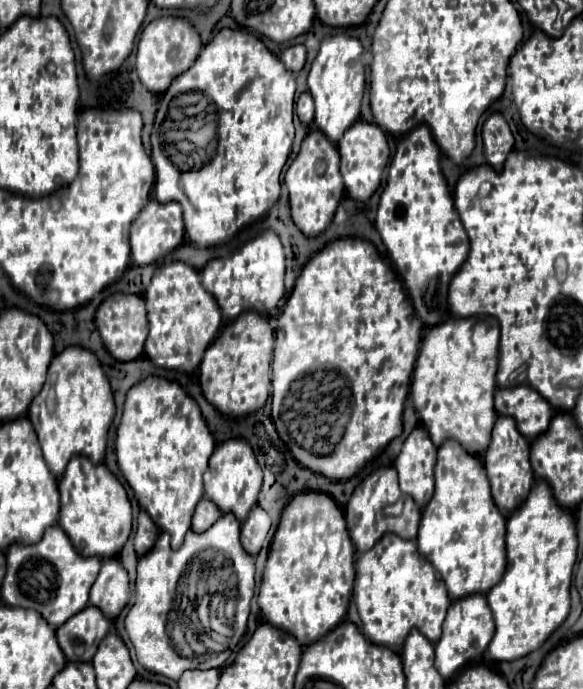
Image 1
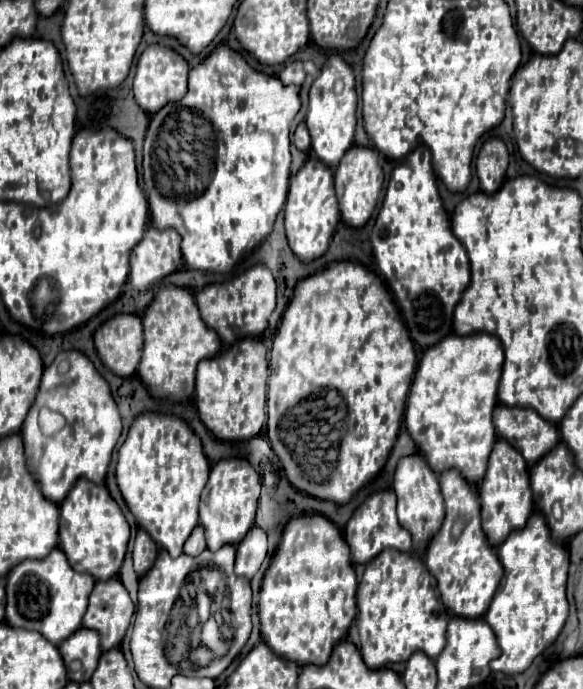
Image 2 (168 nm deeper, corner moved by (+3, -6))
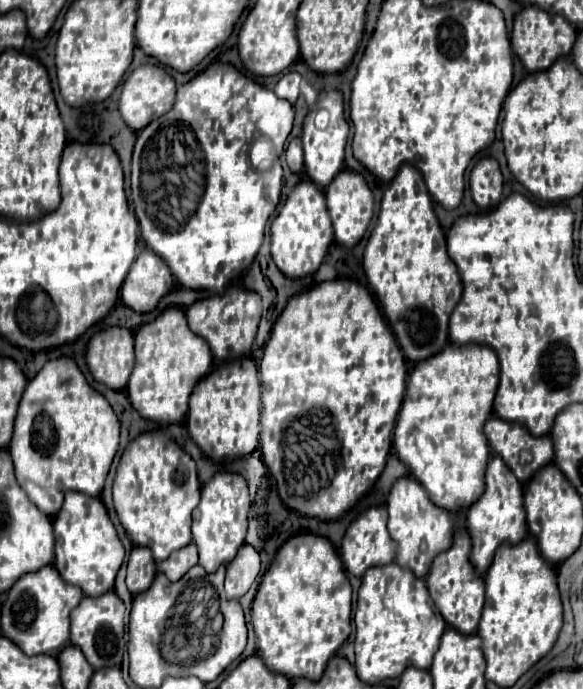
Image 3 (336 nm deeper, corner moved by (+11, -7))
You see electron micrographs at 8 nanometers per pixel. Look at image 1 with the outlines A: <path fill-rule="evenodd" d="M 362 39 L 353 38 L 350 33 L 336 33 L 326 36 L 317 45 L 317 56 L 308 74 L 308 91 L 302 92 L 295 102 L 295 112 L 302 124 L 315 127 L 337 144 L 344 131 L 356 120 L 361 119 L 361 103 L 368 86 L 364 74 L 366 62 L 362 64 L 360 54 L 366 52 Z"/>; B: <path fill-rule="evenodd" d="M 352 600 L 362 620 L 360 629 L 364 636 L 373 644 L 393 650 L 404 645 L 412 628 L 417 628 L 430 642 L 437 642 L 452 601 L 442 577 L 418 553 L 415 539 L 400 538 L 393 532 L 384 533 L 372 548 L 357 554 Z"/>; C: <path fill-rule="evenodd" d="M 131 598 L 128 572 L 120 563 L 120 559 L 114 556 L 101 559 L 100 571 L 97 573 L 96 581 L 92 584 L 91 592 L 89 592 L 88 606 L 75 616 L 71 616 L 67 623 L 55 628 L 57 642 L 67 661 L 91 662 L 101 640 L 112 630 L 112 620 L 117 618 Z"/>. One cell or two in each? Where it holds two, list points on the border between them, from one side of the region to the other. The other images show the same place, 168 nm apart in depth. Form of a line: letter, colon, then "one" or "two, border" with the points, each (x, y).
A: two, border (308, 91), (314, 103), (312, 125)
B: one
C: two, border (89, 603), (95, 605), (107, 617), (112, 619)

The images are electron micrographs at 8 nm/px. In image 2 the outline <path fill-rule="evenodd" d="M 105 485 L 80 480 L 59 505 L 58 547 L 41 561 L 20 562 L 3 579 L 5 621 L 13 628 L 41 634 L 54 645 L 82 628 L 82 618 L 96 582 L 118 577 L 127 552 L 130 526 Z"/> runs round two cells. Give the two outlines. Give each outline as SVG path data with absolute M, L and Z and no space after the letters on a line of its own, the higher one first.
M80 480L69 491L65 501L59 505L58 548L66 554L66 561L69 561L69 565L75 572L93 577L96 582L106 582L118 577L127 552L127 543L130 540L130 526L125 520L126 517L107 490L105 485L94 485L93 482Z
M58 547L41 561L28 559L20 562L3 581L6 623L13 628L37 632L54 645L60 645L82 628L82 618L96 583L93 577L75 572L66 561L66 554Z

